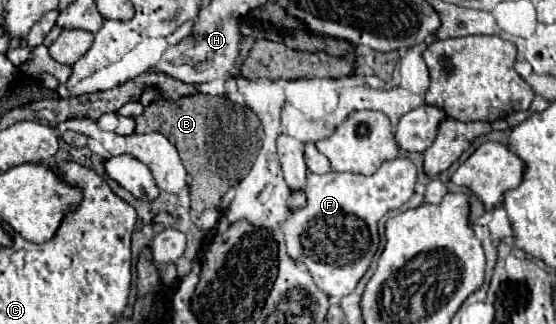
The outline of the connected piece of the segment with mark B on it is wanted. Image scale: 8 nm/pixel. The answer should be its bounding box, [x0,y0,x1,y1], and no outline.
[135,94,264,212]

